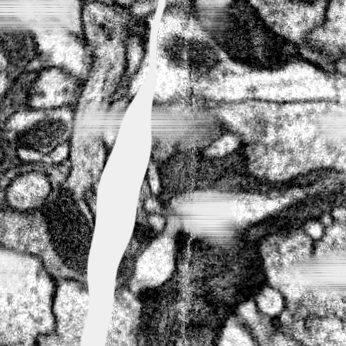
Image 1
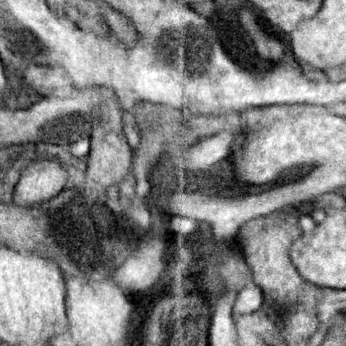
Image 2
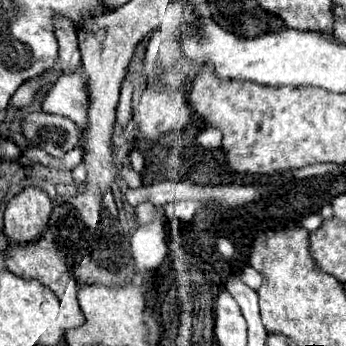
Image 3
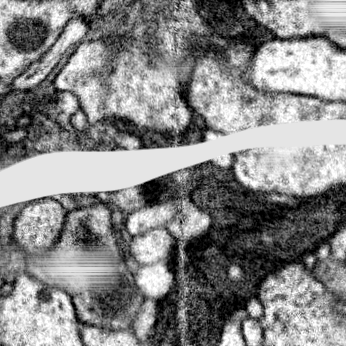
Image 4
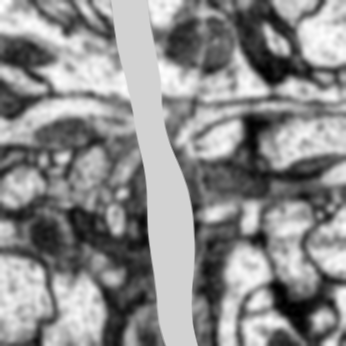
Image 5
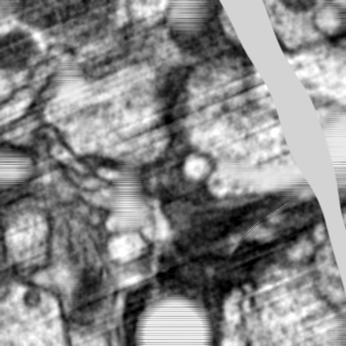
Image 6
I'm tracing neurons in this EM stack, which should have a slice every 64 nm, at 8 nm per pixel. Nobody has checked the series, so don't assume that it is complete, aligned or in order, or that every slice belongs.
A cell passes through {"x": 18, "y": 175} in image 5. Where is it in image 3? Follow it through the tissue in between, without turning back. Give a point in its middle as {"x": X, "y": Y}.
{"x": 29, "y": 214}

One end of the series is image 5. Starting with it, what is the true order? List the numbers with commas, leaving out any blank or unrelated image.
5, 2, 1, 3, 4, 6

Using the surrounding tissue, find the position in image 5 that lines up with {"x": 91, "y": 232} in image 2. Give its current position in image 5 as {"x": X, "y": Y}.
{"x": 70, "y": 236}

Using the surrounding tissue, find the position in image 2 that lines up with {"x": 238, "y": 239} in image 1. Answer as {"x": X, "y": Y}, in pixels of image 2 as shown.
{"x": 228, "y": 237}

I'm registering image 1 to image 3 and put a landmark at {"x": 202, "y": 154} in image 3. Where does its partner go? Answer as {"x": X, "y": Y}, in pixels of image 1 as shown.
{"x": 221, "y": 163}

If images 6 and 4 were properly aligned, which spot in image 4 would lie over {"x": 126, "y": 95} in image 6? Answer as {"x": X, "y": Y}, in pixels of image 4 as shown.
{"x": 147, "y": 53}

